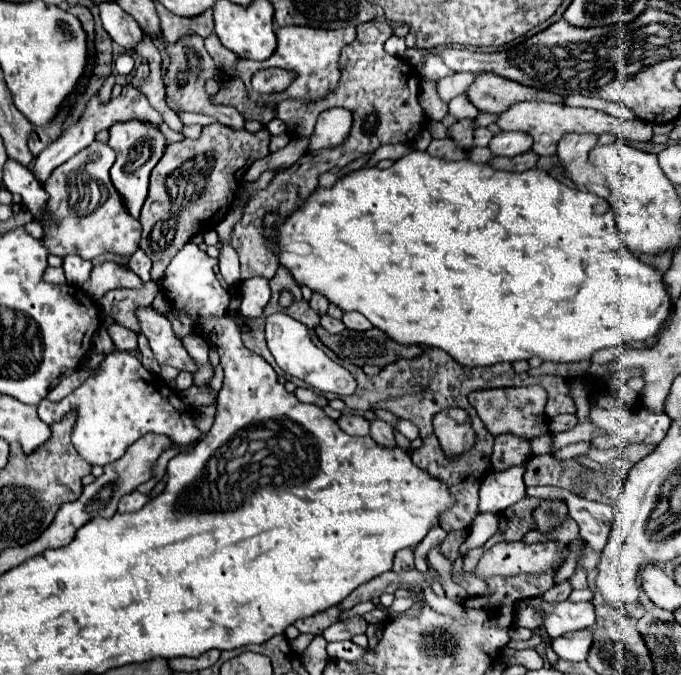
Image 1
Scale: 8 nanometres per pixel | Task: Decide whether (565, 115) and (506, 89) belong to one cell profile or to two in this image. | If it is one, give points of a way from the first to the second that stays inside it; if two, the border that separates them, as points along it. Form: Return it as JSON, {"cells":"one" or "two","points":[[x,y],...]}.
{"cells":"two","points":[[496,115],[498,115],[498,113],[504,112],[508,107],[511,107],[511,104],[520,101],[562,103]]}

